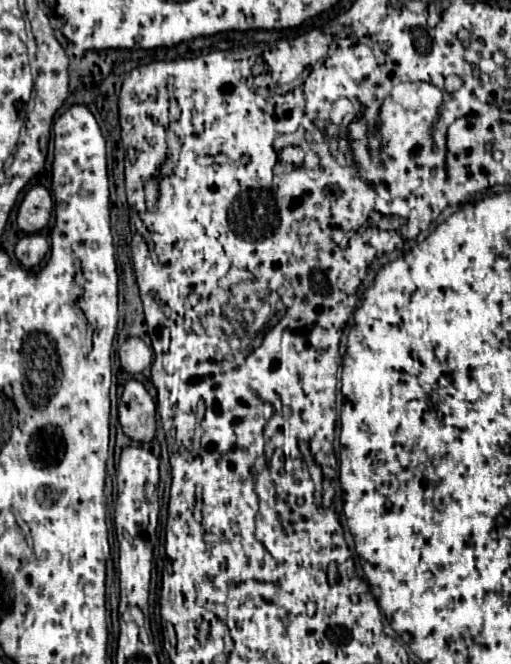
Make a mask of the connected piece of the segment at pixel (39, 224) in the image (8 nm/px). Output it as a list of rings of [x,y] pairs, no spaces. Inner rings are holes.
[[[34,186],[22,200],[18,208],[18,228],[26,234],[36,234],[44,230],[52,216],[52,196],[44,186]]]

